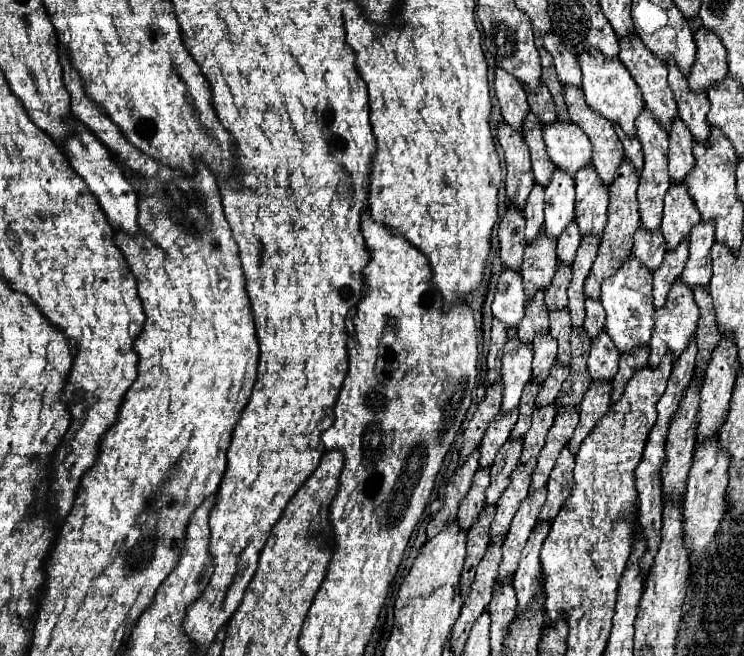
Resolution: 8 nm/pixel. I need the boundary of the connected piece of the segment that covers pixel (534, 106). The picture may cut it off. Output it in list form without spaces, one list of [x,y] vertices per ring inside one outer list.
[[[543,84],[541,86],[541,90],[539,92],[531,92],[529,88],[527,88],[527,102],[529,102],[529,106],[531,106],[531,112],[543,122],[543,124],[553,124],[555,120],[557,120],[557,116],[555,116],[555,106],[553,106],[553,98],[551,98],[551,94],[549,94],[549,90],[547,90],[547,86]]]

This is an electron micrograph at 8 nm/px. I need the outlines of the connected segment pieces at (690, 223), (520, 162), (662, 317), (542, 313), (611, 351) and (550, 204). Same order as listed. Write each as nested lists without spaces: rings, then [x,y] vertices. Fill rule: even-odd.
[[[671,184],[671,188],[667,190],[663,222],[661,222],[661,232],[665,236],[667,250],[675,250],[679,242],[687,240],[691,228],[697,226],[699,222],[701,216],[695,210],[685,184]]]
[[[501,122],[497,132],[499,144],[505,150],[505,164],[507,164],[507,196],[509,202],[523,212],[523,206],[527,204],[531,186],[535,184],[533,172],[531,172],[531,160],[529,150],[523,140],[523,136],[515,130],[511,130],[509,124]]]
[[[675,282],[669,290],[667,296],[667,304],[661,310],[655,310],[655,326],[653,326],[653,338],[651,338],[651,356],[649,356],[649,368],[657,368],[661,362],[661,356],[671,354],[673,360],[677,360],[683,350],[689,346],[691,338],[695,336],[697,330],[697,322],[699,322],[699,308],[693,300],[693,292],[683,284],[683,282]]]
[[[537,292],[533,300],[527,302],[525,318],[517,326],[517,336],[525,344],[531,344],[537,334],[549,334],[549,310],[543,302],[543,296],[543,292]]]
[[[601,332],[599,338],[593,340],[591,344],[591,354],[587,360],[589,376],[593,382],[611,382],[611,378],[617,374],[617,362],[619,362],[619,352],[607,332]]]
[[[555,170],[545,188],[545,234],[557,240],[575,218],[575,182],[569,174]]]

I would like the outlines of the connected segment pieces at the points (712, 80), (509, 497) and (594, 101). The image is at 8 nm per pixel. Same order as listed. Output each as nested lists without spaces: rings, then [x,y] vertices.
[[[699,26],[695,32],[695,44],[697,58],[687,80],[693,92],[707,92],[727,78],[727,54],[719,38],[715,38],[715,34],[703,26]]]
[[[529,460],[527,464],[519,464],[513,470],[511,482],[509,482],[507,490],[503,492],[503,496],[499,498],[499,502],[497,502],[497,514],[495,514],[493,524],[491,524],[491,540],[501,538],[501,536],[507,534],[515,512],[519,510],[521,502],[529,494],[533,470],[535,470],[535,460]]]
[[[589,50],[579,56],[579,64],[583,70],[583,92],[585,92],[585,100],[587,100],[589,108],[595,114],[607,118],[611,124],[621,126],[627,136],[635,138],[635,120],[643,112],[645,102],[641,98],[639,86],[635,84],[635,80],[627,72],[627,68],[621,64],[621,60],[619,58],[609,60],[603,54],[599,54],[597,50]]]

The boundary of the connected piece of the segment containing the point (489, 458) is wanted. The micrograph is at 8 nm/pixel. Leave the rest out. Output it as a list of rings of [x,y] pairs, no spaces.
[[[513,410],[509,414],[497,414],[495,420],[489,424],[481,444],[479,444],[479,468],[489,468],[491,462],[495,460],[495,454],[499,452],[499,448],[509,440],[509,432],[513,430],[515,422],[517,422],[519,410]]]

